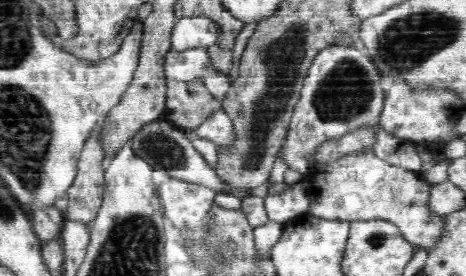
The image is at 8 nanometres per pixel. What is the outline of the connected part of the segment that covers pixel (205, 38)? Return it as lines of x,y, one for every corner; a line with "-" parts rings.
189,17
176,20
170,35
171,50
183,52
186,50
208,48
215,45
217,30
212,22
202,17

